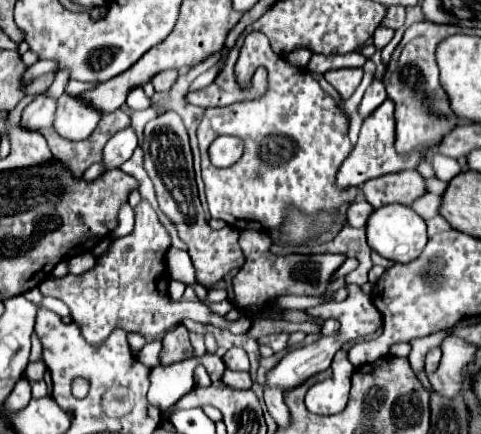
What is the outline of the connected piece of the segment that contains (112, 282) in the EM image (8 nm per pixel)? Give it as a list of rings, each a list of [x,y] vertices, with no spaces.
[[[141,201],[135,209],[133,233],[115,239],[111,249],[105,255],[97,257],[95,269],[83,275],[49,277],[39,285],[39,291],[41,295],[61,299],[71,309],[71,317],[79,323],[89,343],[101,343],[115,327],[121,327],[125,331],[137,331],[147,339],[155,339],[159,333],[169,331],[175,323],[187,317],[221,329],[229,329],[233,334],[245,335],[252,324],[247,317],[229,321],[225,316],[213,313],[198,300],[174,303],[169,301],[169,293],[165,291],[165,283],[169,283],[169,273],[165,279],[167,249],[169,235],[165,227],[159,223],[151,205]]]

